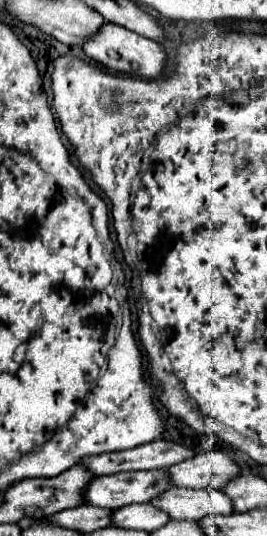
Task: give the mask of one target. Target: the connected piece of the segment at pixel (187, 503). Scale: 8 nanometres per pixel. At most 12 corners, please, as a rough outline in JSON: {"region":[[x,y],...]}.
{"region":[[172,486],[152,504],[174,520],[234,514],[218,490]]}

